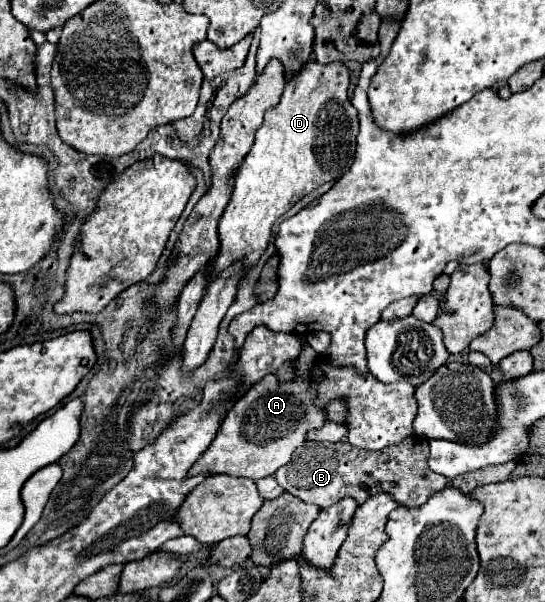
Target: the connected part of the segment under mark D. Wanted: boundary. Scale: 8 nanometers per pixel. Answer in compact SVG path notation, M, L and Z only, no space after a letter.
M307 61L303 69L287 81L281 101L265 113L265 121L255 135L255 143L237 171L229 205L219 221L221 247L219 255L213 261L211 277L219 275L219 271L237 261L245 265L245 271L251 265L255 265L267 249L273 223L283 213L287 213L303 195L311 193L323 183L337 181L349 169L355 155L355 137L359 131L359 121L355 107L349 103L347 89L349 89L349 69L345 67L345 63L323 65L317 61Z

